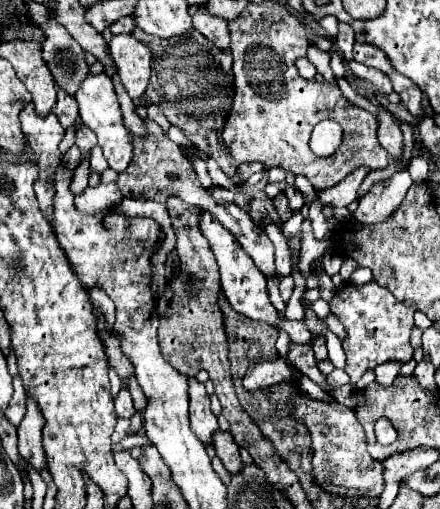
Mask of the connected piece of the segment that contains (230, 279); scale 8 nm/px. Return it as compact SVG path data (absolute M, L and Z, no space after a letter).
M209 212L201 214L201 234L207 238L211 250L217 258L217 264L219 264L219 270L221 270L223 296L227 298L231 308L241 312L243 316L247 316L251 320L267 322L275 328L285 330L291 338L291 342L307 344L311 340L311 332L307 330L307 326L303 322L297 322L297 320L281 320L279 318L277 310L271 306L269 296L267 296L267 278L265 278L265 274L253 264L253 260L249 260L249 256L245 256L245 250L241 248L241 244L237 244L237 238L225 226L221 226L221 222L215 220Z

